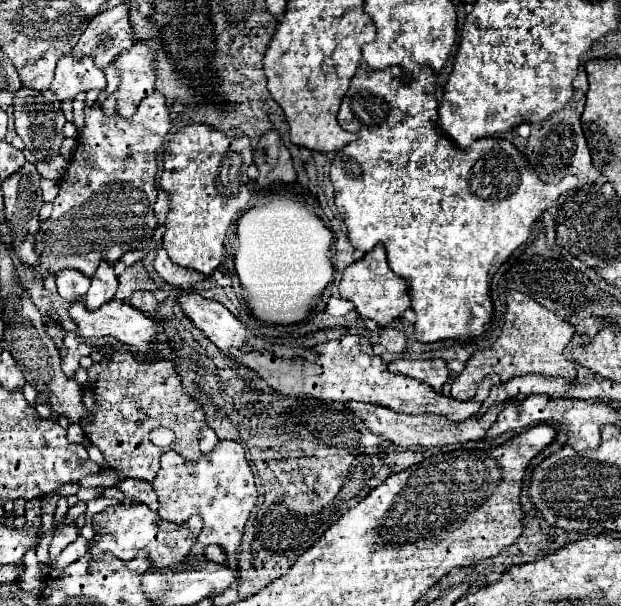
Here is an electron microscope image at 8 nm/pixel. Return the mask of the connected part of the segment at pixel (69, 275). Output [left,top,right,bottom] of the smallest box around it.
[56,270,90,302]

